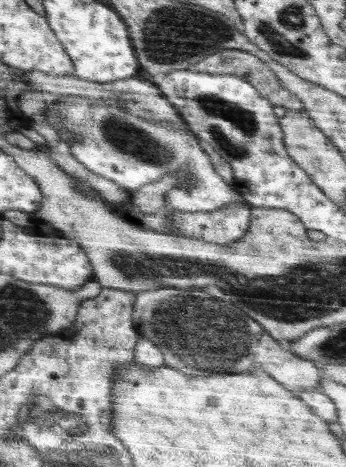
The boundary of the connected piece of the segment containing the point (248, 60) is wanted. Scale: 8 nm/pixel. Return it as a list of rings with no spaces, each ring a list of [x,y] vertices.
[[[220,50],[192,66],[193,70],[201,70],[207,74],[235,74],[257,86],[257,90],[273,102],[273,106],[283,106],[286,112],[305,110],[304,103],[282,85],[268,63],[248,51]]]

